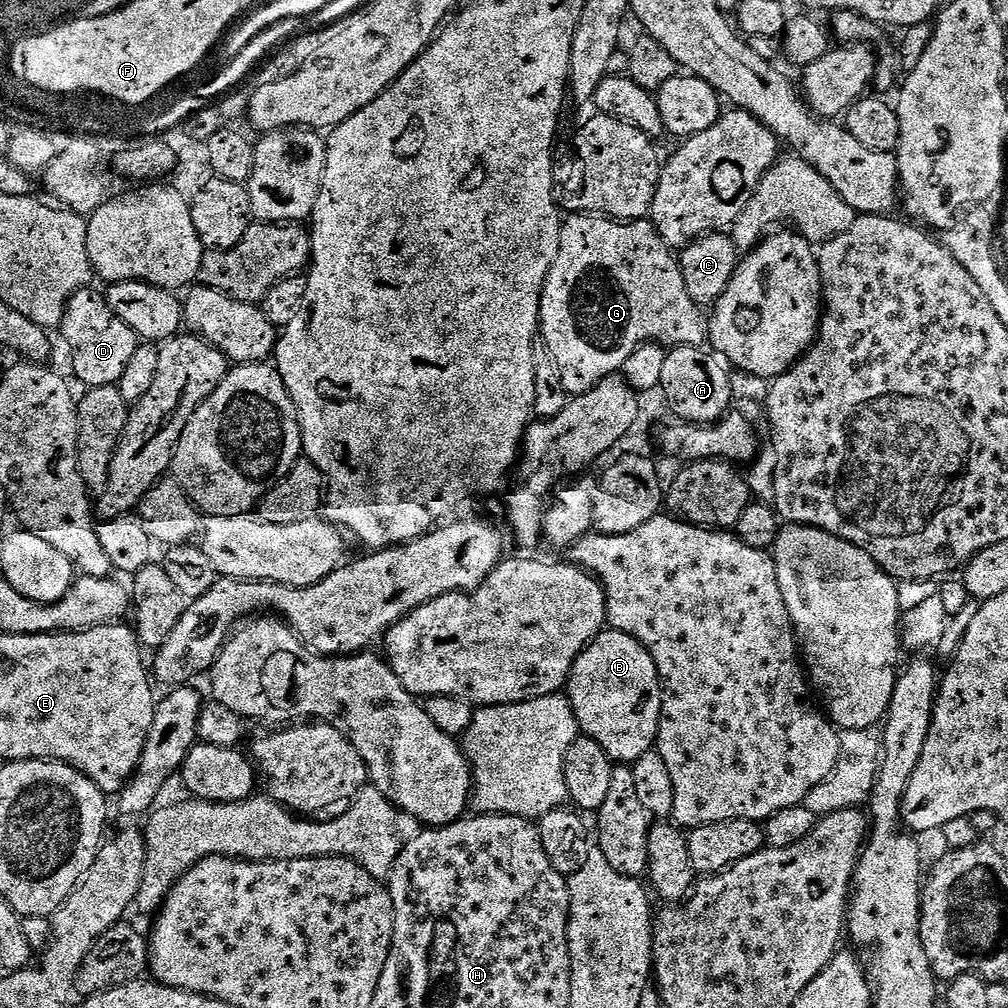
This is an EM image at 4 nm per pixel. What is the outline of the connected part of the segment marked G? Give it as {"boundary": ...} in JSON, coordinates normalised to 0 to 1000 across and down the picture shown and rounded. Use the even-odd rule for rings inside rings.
{"boundary":[[[578,212],[579,214],[567,214],[559,219],[556,227],[556,247],[554,256],[548,261],[544,270],[544,278],[540,281],[540,291],[536,294],[536,321],[538,322],[538,337],[542,340],[543,348],[548,350],[552,362],[556,364],[556,374],[565,391],[578,391],[586,385],[596,381],[603,373],[612,372],[618,366],[621,358],[639,341],[654,338],[654,333],[659,333],[658,340],[663,343],[694,343],[700,337],[700,313],[696,311],[695,303],[690,302],[683,291],[683,281],[679,279],[679,267],[675,265],[672,251],[663,245],[651,227],[651,223],[642,217],[616,220],[606,216],[600,216],[594,212]],[[599,242],[615,242],[611,250],[603,250],[595,254]]]}

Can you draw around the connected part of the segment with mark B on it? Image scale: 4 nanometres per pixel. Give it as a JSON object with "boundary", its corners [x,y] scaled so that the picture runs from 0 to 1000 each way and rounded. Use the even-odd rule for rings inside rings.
{"boundary":[[[600,625],[587,636],[586,639],[580,643],[578,649],[571,655],[570,662],[567,663],[567,669],[565,672],[566,678],[563,680],[562,689],[567,696],[567,701],[571,703],[571,713],[576,719],[581,721],[582,729],[586,730],[588,734],[594,736],[597,740],[597,744],[601,744],[601,748],[609,756],[614,756],[616,759],[623,760],[630,756],[633,752],[637,752],[637,748],[648,745],[649,739],[652,737],[655,729],[655,715],[661,705],[661,687],[657,682],[657,668],[653,662],[653,657],[647,648],[635,639],[627,631],[621,630],[620,627],[612,627],[610,625]]]}

